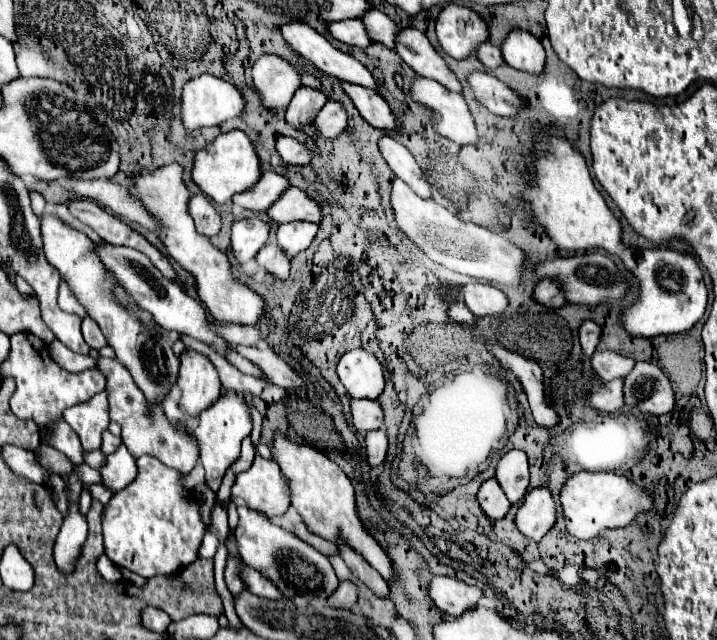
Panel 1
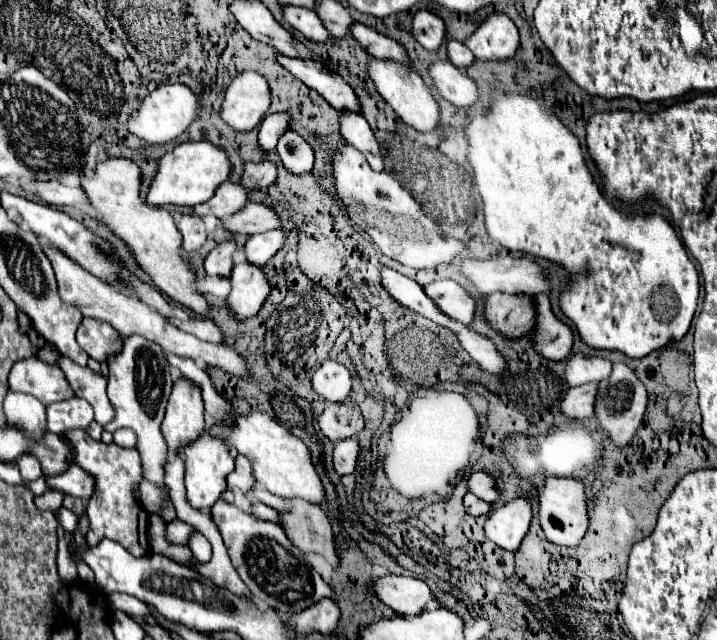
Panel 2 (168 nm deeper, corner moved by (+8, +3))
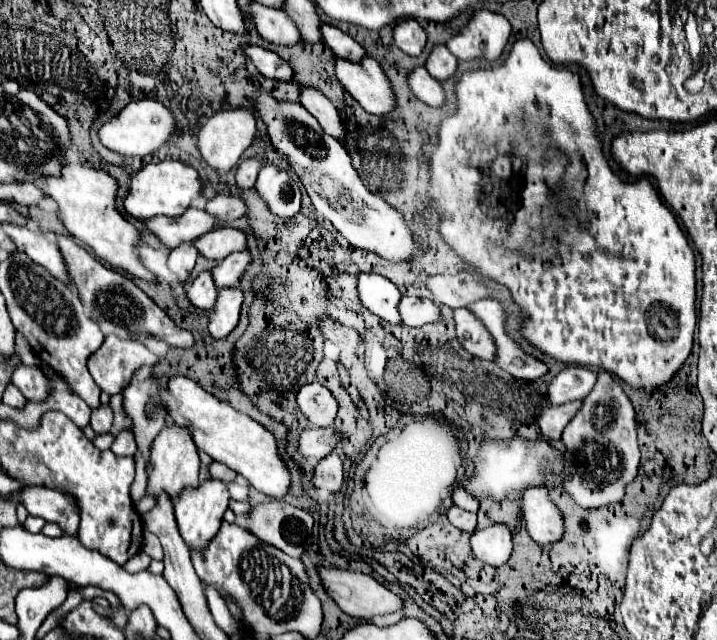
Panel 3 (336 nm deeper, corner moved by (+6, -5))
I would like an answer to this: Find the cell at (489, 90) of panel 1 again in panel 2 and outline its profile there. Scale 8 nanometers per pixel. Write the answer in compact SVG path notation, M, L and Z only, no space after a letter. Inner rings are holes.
M435 61L429 65L429 77L433 87L441 93L443 99L455 107L469 107L479 99L475 83L449 61Z

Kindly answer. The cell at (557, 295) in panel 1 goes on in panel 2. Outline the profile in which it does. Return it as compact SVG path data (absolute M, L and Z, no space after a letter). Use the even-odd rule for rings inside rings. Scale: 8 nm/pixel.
M491 293L483 297L481 303L489 327L507 339L519 339L527 335L535 323L533 301L529 295Z

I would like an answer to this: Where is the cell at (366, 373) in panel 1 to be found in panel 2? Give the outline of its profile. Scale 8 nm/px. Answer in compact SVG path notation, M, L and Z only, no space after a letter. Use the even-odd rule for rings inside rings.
M327 359L313 373L311 387L319 397L323 397L325 403L341 403L341 401L345 401L349 397L351 375L343 365Z

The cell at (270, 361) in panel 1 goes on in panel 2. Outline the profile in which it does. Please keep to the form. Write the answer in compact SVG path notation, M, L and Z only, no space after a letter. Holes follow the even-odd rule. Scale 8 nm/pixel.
M41 241L41 247L45 251L45 255L49 257L53 269L55 269L55 275L57 275L57 283L59 283L59 295L63 301L75 305L81 309L83 317L91 317L91 319L97 319L97 321L103 321L103 323L109 323L113 329L119 331L119 335L123 337L131 337L131 335L143 335L145 339L149 341L155 341L157 345L163 347L165 353L175 353L175 355L181 355L181 357L191 357L191 359L201 359L205 361L207 365L211 367L221 367L225 369L227 373L233 373L237 377L243 377L247 379L249 377L249 371L247 371L247 361L237 355L233 349L225 347L225 345L215 345L215 343L207 343L207 341L199 341L197 337L191 337L191 333L183 333L179 329L175 329L175 325L171 325L161 313L149 309L145 303L141 301L135 301L135 297L127 295L125 291L121 289L115 289L111 287L109 283L101 281L99 277L87 273L81 269L79 263L71 261L65 253L61 253L57 247L53 247L51 243L43 243Z

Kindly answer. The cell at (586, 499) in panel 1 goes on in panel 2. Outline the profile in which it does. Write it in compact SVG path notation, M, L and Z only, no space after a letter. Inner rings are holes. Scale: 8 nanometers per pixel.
M547 477L539 489L539 523L545 537L555 545L577 547L587 531L587 503L585 503L585 485L579 479L559 479Z

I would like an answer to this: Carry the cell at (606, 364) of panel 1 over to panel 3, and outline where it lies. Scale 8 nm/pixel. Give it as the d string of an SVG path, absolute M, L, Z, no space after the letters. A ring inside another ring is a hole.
M569 365L549 383L549 399L553 405L561 405L575 399L585 399L597 383L597 373L589 367Z

